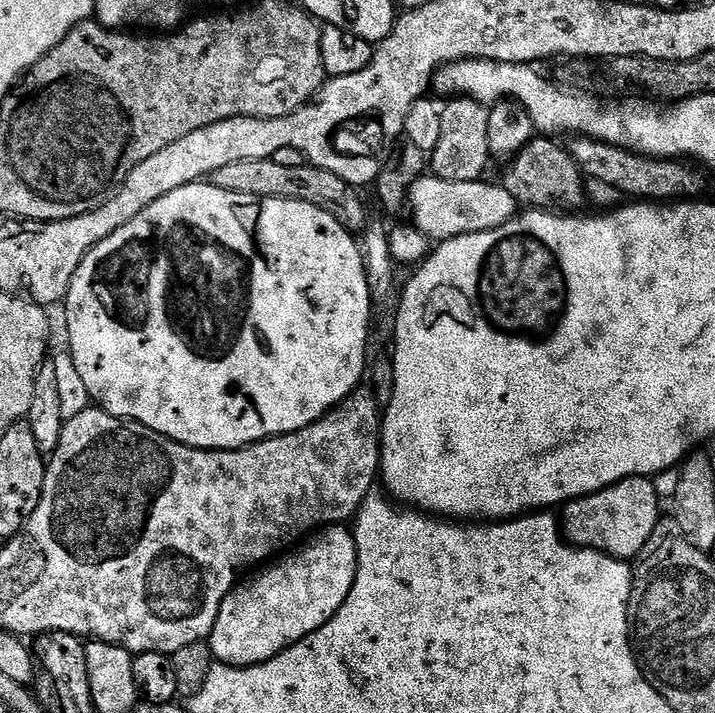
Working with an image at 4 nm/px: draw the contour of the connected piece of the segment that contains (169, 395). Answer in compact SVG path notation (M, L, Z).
M210 182L199 184L187 184L154 202L138 218L126 222L122 230L116 230L110 234L110 238L103 240L98 246L94 246L86 254L86 258L78 266L78 270L72 279L72 285L68 288L66 305L68 304L68 344L74 366L78 366L78 374L82 374L82 382L86 382L86 390L89 397L105 412L111 416L117 416L120 420L130 420L134 424L141 424L166 438L170 438L179 444L185 444L191 448L210 448L213 450L227 450L230 448L246 448L249 444L256 444L259 440L268 440L272 436L285 436L291 432L302 430L310 426L315 420L321 420L329 412L340 407L353 392L361 387L360 379L364 376L364 363L368 360L368 331L372 328L372 304L374 297L368 285L368 275L364 269L364 254L357 237L347 232L342 225L326 210L318 206L310 206L310 202L298 202L297 200L279 200L278 198L250 198L246 194L230 194L230 190L218 190Z

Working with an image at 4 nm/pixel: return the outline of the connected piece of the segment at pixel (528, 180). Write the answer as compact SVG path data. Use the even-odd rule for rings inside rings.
M534 138L527 147L520 152L519 156L511 161L512 169L508 172L506 187L512 192L513 197L521 205L532 210L559 210L568 214L573 210L580 210L586 204L586 180L582 175L580 167L572 157L571 151L567 147L559 148L557 141L552 138Z

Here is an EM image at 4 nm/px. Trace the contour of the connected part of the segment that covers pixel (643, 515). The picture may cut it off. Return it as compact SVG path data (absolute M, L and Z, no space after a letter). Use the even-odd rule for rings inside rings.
M632 476L563 505L565 537L577 548L592 548L616 560L635 561L635 556L651 542L660 524L660 496L652 484L655 483L647 476Z

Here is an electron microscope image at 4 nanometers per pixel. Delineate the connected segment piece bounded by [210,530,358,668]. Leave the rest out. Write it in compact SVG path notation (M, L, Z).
M324 530L313 535L307 543L288 554L293 556L285 555L269 563L263 569L265 572L253 584L248 584L245 588L243 586L233 588L232 593L222 602L218 610L218 618L214 622L214 630L210 637L213 657L219 663L232 664L236 668L264 664L270 658L280 656L287 648L294 647L298 641L305 640L307 636L320 629L327 620L334 618L334 614L346 602L354 586L358 562L355 535L351 531L340 531L344 530Z

